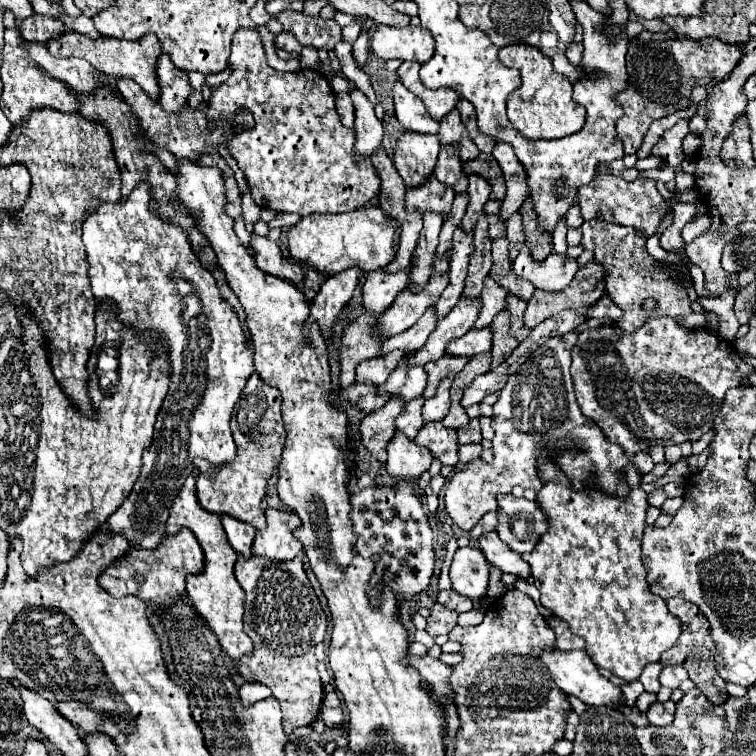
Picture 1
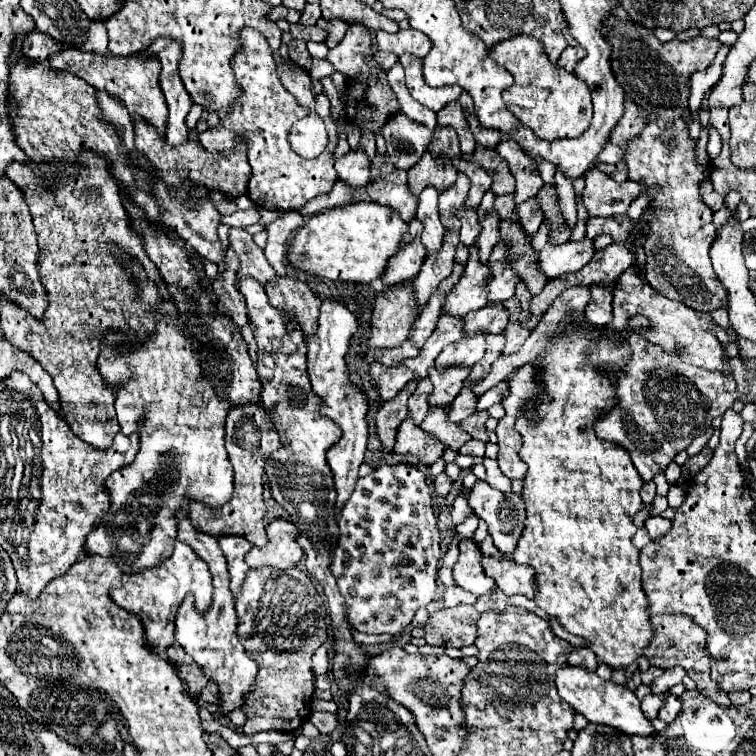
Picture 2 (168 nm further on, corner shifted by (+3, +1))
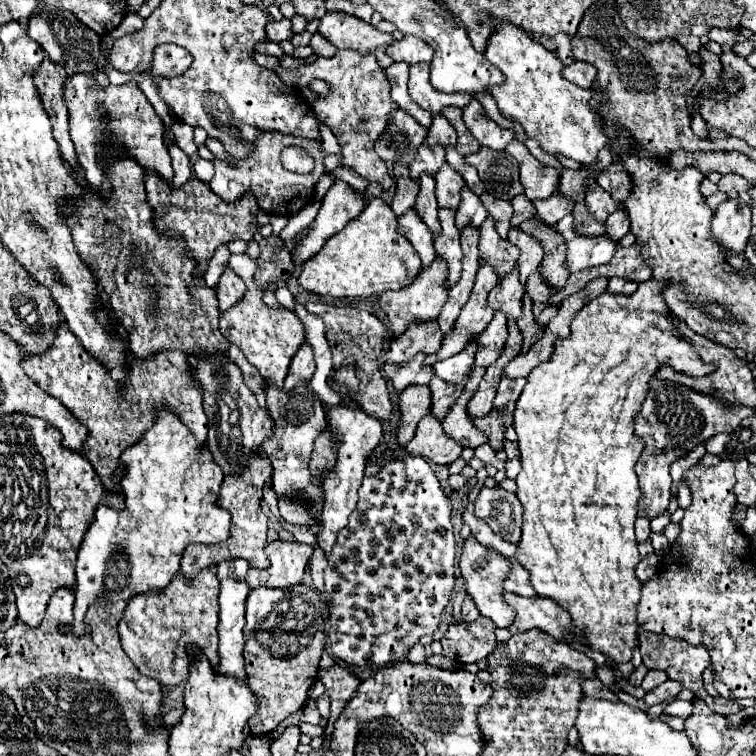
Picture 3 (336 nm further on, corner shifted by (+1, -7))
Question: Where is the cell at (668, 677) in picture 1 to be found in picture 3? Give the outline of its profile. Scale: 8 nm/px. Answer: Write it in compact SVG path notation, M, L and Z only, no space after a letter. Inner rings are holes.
M667 680L667 682L659 684L657 688L653 688L651 692L647 692L645 698L643 698L643 702L645 702L647 706L651 706L651 704L665 704L667 700L675 698L675 696L681 692L681 688L683 688L683 686L681 686L679 682Z

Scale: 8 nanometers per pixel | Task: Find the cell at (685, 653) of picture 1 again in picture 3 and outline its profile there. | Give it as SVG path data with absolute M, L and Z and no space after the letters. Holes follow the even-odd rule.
M639 632L639 646L641 646L641 656L643 656L643 664L649 670L663 670L667 672L667 676L671 680L677 680L679 684L683 684L683 688L689 688L697 698L701 698L713 712L721 714L721 716L729 716L739 712L739 704L727 698L713 698L705 692L703 688L703 680L701 680L701 672L711 664L709 660L709 652L703 646L691 646L685 640L675 640L675 638L667 638L667 636L659 636L659 634L651 634L651 632Z

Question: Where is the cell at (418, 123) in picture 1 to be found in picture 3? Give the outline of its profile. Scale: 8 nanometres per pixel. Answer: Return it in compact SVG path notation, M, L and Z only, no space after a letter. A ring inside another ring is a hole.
M393 62L389 68L385 68L385 76L387 76L389 84L391 84L391 98L393 98L393 102L397 102L397 106L401 110L405 110L407 114L411 114L419 124L423 124L425 128L429 128L429 124L431 124L431 112L423 110L407 94L409 66L403 64L403 62Z

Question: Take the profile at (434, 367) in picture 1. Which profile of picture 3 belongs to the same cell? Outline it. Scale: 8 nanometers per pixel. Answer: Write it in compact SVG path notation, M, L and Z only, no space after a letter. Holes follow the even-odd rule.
M495 312L491 324L479 334L475 364L483 368L493 364L503 352L505 342L507 342L507 316L503 312Z

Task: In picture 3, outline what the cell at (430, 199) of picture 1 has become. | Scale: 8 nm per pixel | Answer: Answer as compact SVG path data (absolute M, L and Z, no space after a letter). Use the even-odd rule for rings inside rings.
M419 146L415 160L409 164L411 176L413 180L419 178L421 172L429 172L431 176L441 168L441 164L445 164L445 148L443 146Z

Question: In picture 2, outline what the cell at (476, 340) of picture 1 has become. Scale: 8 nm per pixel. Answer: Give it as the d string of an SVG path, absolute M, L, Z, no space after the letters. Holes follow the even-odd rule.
M493 304L485 306L477 312L469 312L465 316L465 338L475 338L481 332L487 334L499 334L505 330L509 320L509 314L503 304Z

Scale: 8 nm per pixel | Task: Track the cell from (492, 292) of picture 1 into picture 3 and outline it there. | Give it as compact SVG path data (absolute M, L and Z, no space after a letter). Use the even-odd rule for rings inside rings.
M513 226L513 228L509 230L509 238L507 238L507 240L509 240L511 244L517 244L517 246L519 246L521 256L519 256L517 264L519 264L521 280L525 282L527 276L539 268L539 264L541 264L541 260L543 260L543 246L541 246L533 236L525 234L519 226Z

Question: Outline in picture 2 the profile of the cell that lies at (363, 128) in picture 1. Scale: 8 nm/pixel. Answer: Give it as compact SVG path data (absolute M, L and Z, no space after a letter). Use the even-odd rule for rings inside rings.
M357 146L355 150L349 150L345 156L341 156L335 162L335 168L339 172L339 178L345 180L353 188L365 186L371 178L371 172L369 172L371 160L361 146Z

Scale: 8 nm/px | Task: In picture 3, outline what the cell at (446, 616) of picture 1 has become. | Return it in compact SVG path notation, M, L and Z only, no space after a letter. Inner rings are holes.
M485 616L477 618L475 622L453 624L441 638L443 656L453 658L461 664L471 664L487 658L495 646L495 624Z

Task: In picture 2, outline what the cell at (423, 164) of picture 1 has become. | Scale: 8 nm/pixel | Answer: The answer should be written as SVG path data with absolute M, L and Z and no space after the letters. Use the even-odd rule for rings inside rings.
M397 114L383 126L383 136L387 140L387 156L393 166L399 170L411 170L427 152L427 146L433 140L433 130Z

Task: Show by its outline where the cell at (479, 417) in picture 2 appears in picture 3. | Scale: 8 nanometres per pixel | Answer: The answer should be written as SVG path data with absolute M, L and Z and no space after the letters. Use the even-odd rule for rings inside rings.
M491 412L487 416L481 416L481 418L475 418L475 426L481 428L483 432L487 432L489 436L489 444L491 448L497 452L497 450L503 450L503 444L505 444L505 426L511 426L511 414L505 414L505 412Z

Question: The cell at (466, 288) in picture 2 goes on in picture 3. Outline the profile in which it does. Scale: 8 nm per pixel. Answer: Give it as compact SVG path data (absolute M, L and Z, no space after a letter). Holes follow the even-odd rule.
M487 216L487 220L479 226L479 232L481 232L479 240L481 260L491 262L493 268L499 272L499 278L507 276L507 272L511 272L511 268L519 258L519 248L515 244L509 244L497 234L495 220L491 216Z

